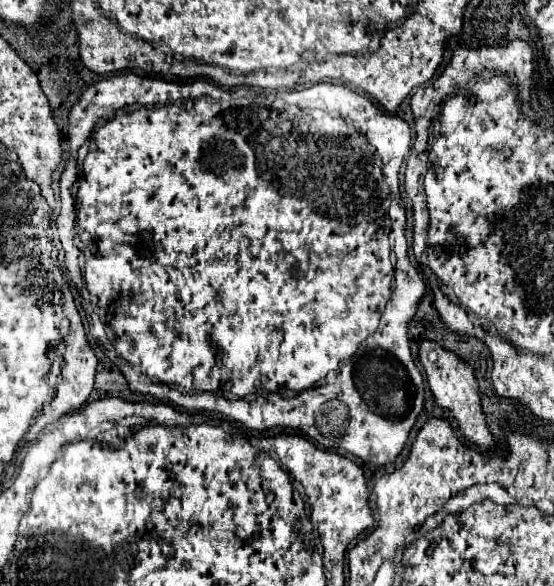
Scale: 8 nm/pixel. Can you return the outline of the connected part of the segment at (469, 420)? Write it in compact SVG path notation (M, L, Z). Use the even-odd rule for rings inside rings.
M423 340L419 346L419 362L425 368L425 376L429 382L429 388L435 396L435 402L443 408L449 408L455 420L459 422L459 428L465 438L479 446L493 446L491 434L485 430L485 418L481 412L481 402L479 402L479 386L473 376L473 368L465 362L461 362L453 352L443 350L437 342Z

